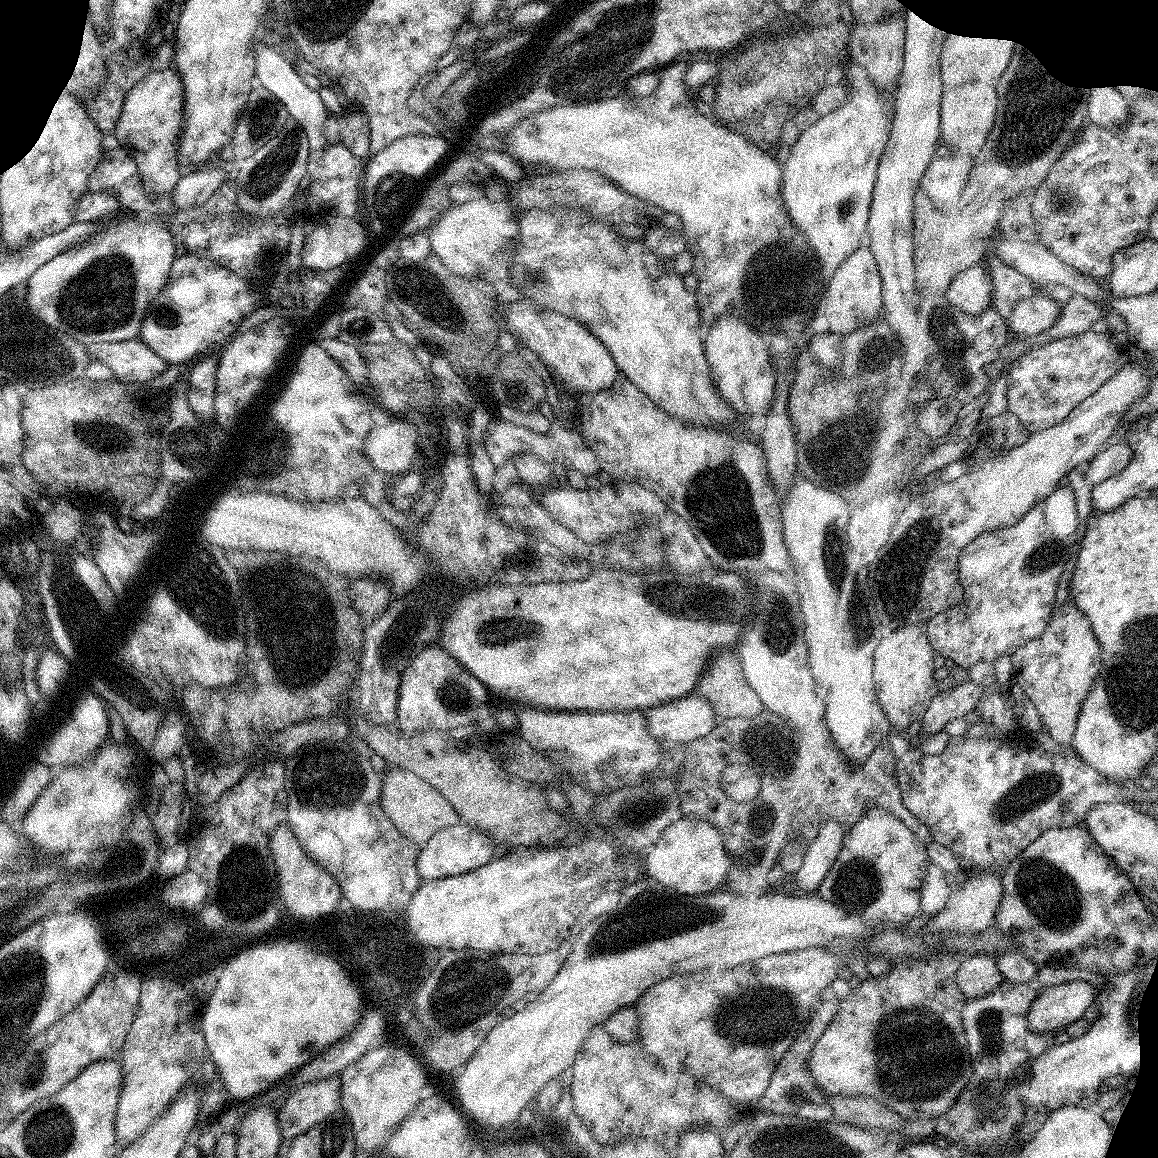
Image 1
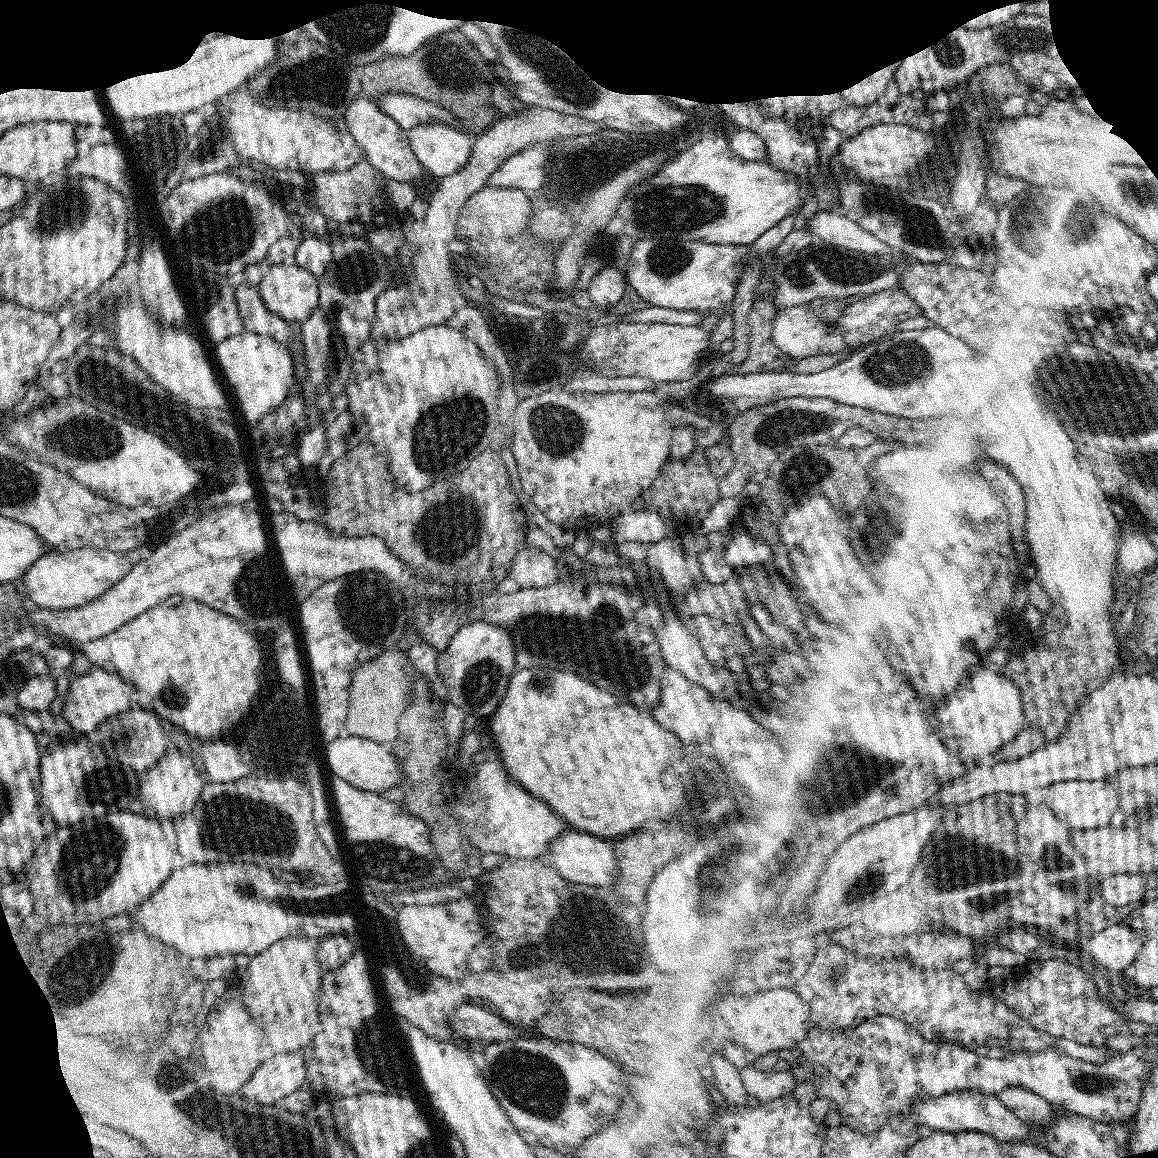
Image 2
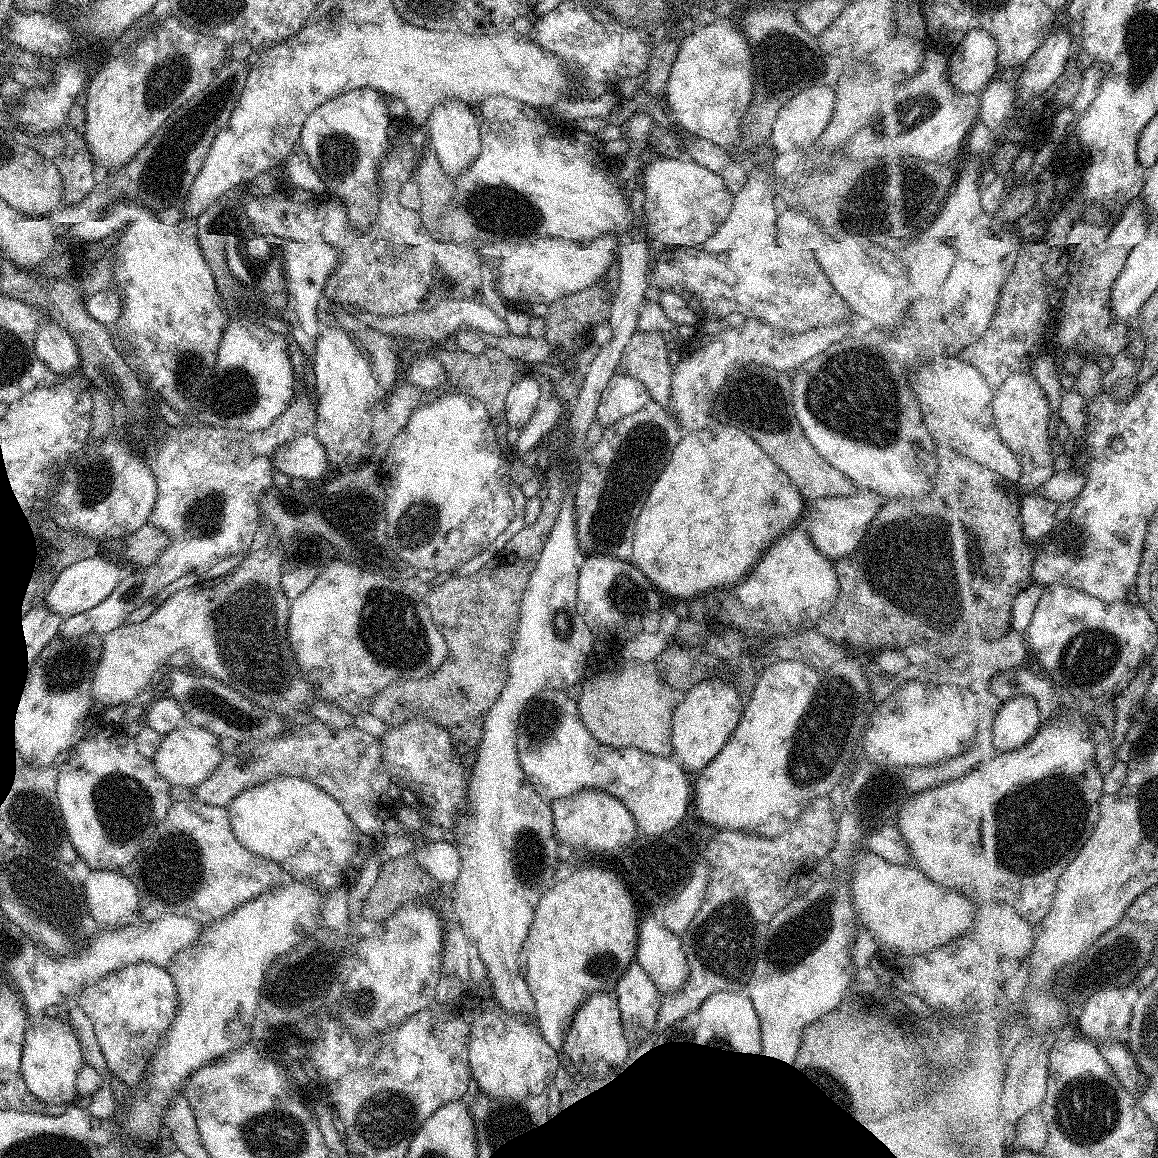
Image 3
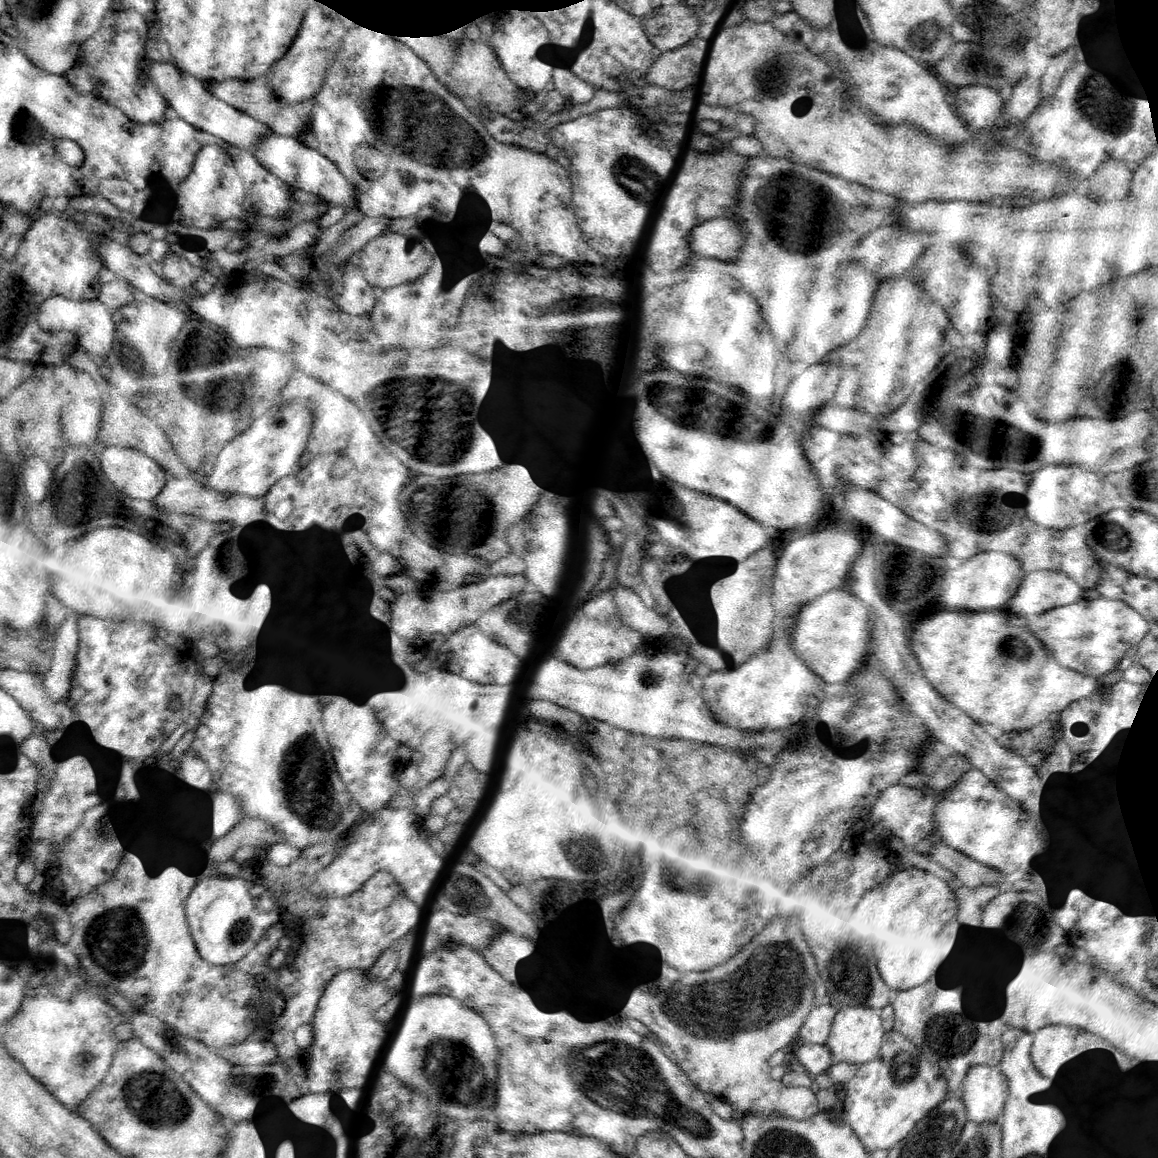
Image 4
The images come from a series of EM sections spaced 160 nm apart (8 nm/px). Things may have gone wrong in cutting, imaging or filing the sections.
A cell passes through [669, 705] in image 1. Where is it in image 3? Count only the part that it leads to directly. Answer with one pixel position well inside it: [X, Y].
[833, 526]

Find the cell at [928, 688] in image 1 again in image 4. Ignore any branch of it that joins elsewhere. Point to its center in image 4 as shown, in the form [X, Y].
[388, 258]

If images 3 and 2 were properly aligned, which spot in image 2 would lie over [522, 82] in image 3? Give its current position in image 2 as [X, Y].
[1047, 501]

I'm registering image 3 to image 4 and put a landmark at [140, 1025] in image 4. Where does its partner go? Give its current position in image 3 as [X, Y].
[247, 54]

